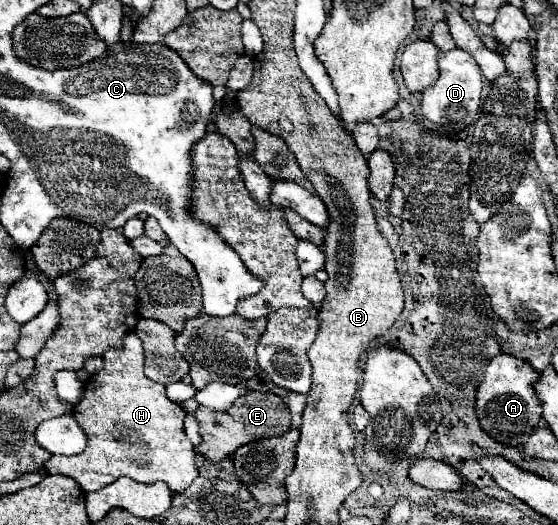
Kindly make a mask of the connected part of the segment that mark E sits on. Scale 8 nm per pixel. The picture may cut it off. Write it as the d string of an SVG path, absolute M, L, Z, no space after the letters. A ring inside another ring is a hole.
M250 391L248 395L238 397L232 403L230 411L210 411L208 407L198 407L194 415L200 423L200 437L202 437L200 445L196 445L194 451L212 463L230 457L240 445L246 445L258 437L264 439L264 437L284 435L292 425L286 403L278 395L264 391Z

